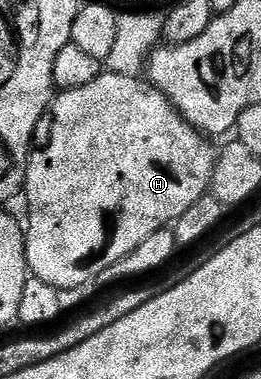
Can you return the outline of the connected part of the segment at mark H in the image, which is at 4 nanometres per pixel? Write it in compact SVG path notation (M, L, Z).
M101 72L94 83L86 83L86 87L65 89L55 94L50 106L50 121L52 117L52 134L48 137L44 149L37 148L28 158L28 170L24 172L23 196L28 196L28 225L26 221L26 236L24 250L28 256L28 268L31 276L42 279L42 283L50 283L55 289L71 291L87 281L92 282L95 277L102 275L106 267L114 267L118 259L126 259L146 235L154 235L154 231L171 226L194 203L198 203L209 192L209 185L214 175L215 163L218 154L217 146L205 134L197 131L193 125L184 120L184 116L172 106L170 99L162 95L147 80L140 77L127 78L125 75L116 75L110 72Z

